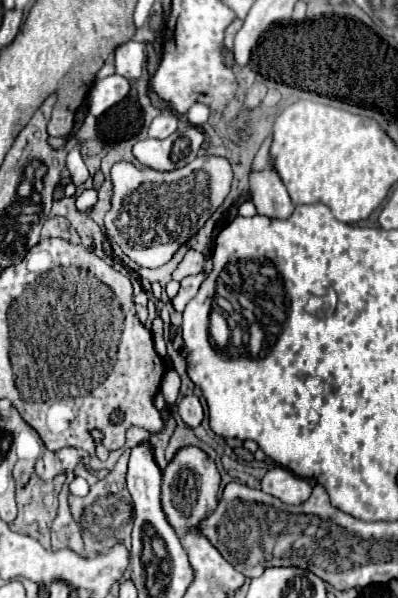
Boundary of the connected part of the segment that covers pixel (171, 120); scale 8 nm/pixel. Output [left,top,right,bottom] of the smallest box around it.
[149,113,179,139]

